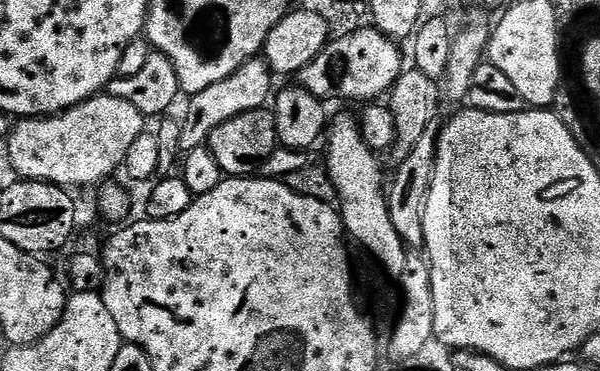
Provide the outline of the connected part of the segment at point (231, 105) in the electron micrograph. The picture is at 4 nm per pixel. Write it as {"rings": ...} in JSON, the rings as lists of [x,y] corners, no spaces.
{"rings":[[[254,58],[247,61],[239,70],[235,70],[235,74],[223,78],[223,82],[215,82],[215,86],[207,86],[207,90],[199,90],[199,94],[188,97],[189,105],[185,108],[185,117],[180,117],[179,120],[182,153],[208,145],[212,131],[228,119],[265,108],[275,92],[273,80],[275,81],[275,74],[269,69],[269,63],[263,58]]]}

